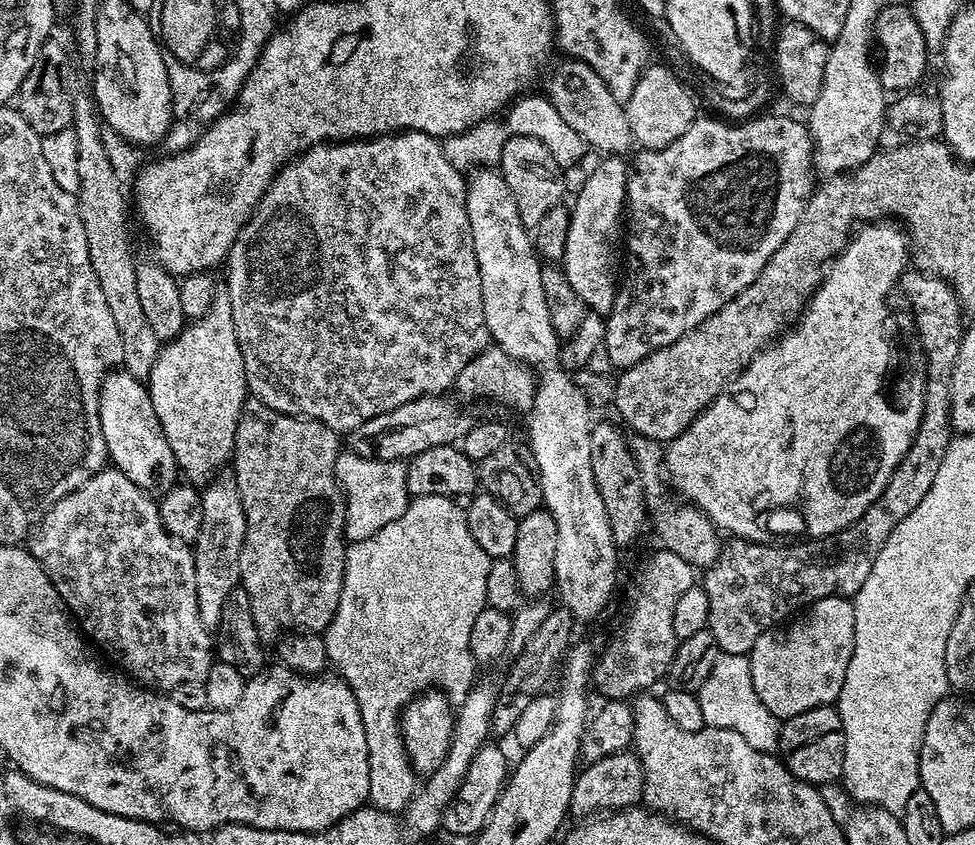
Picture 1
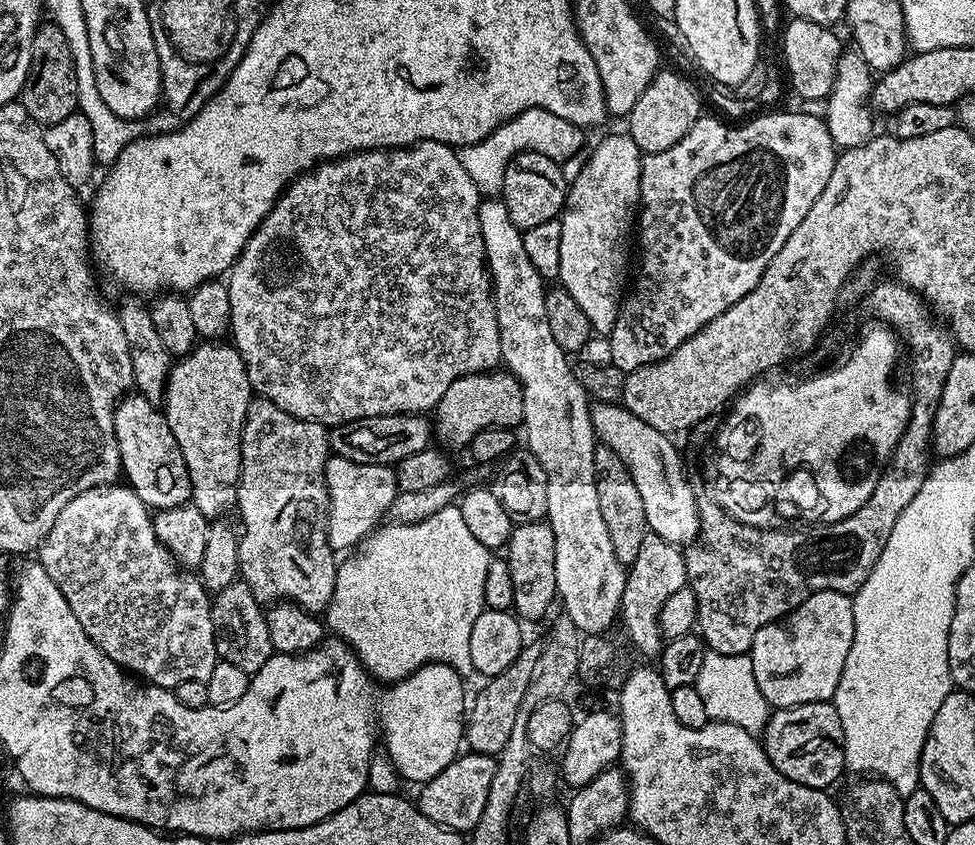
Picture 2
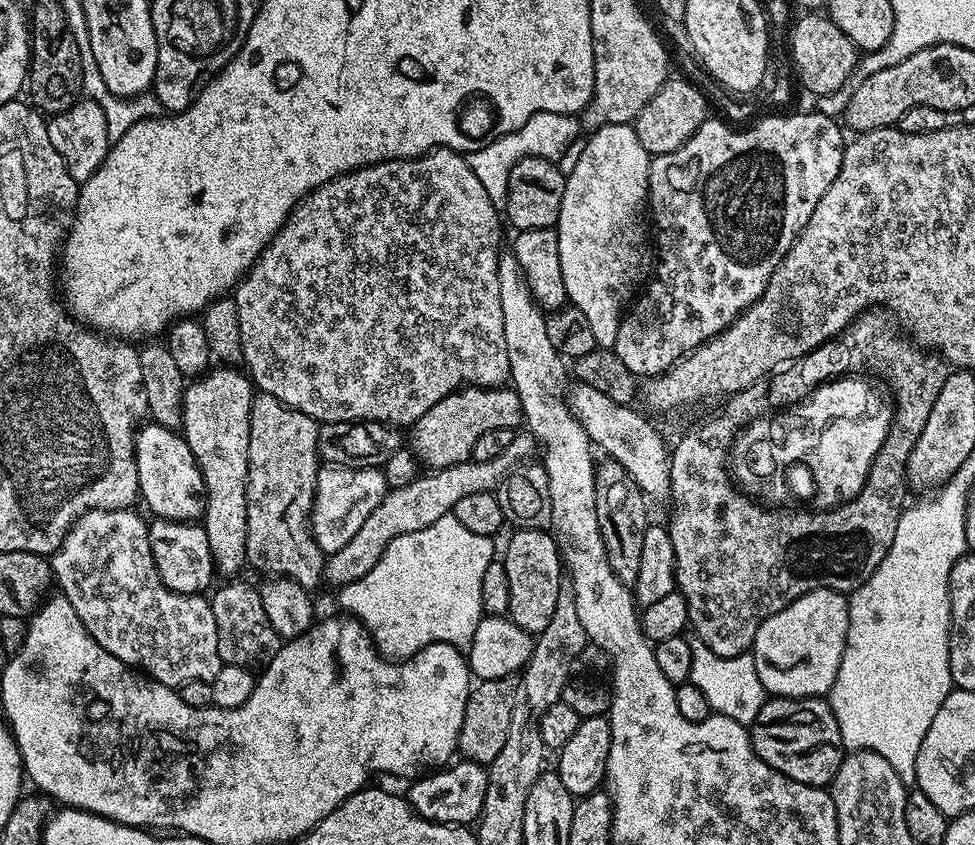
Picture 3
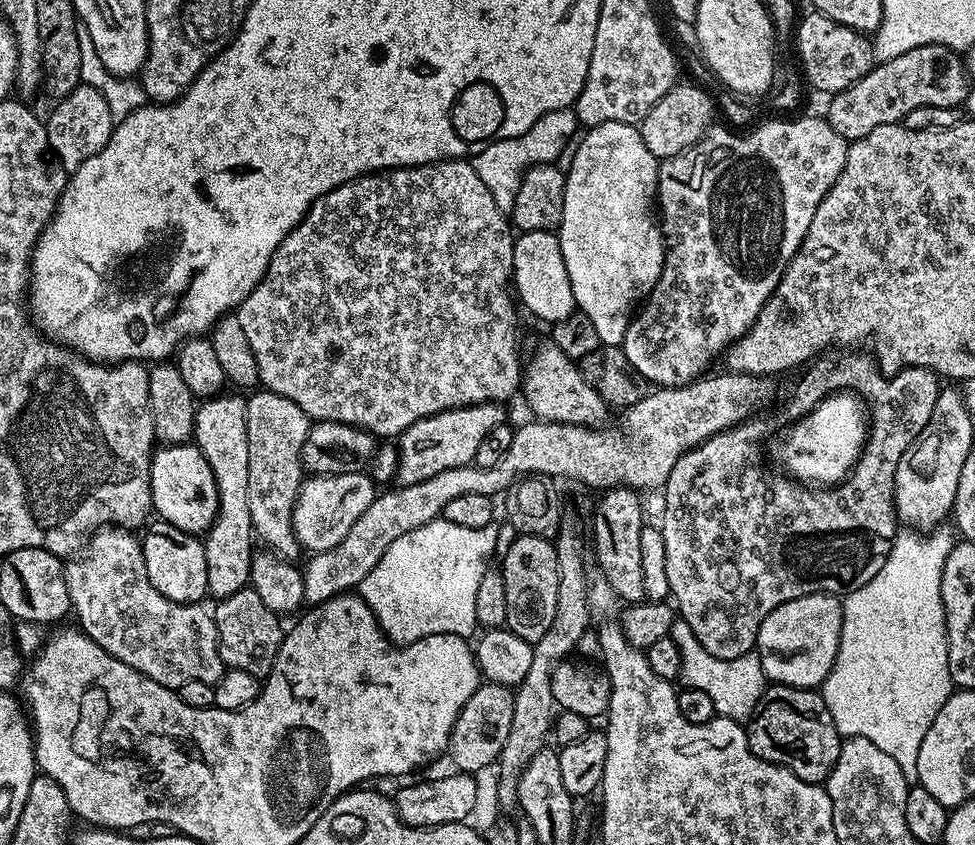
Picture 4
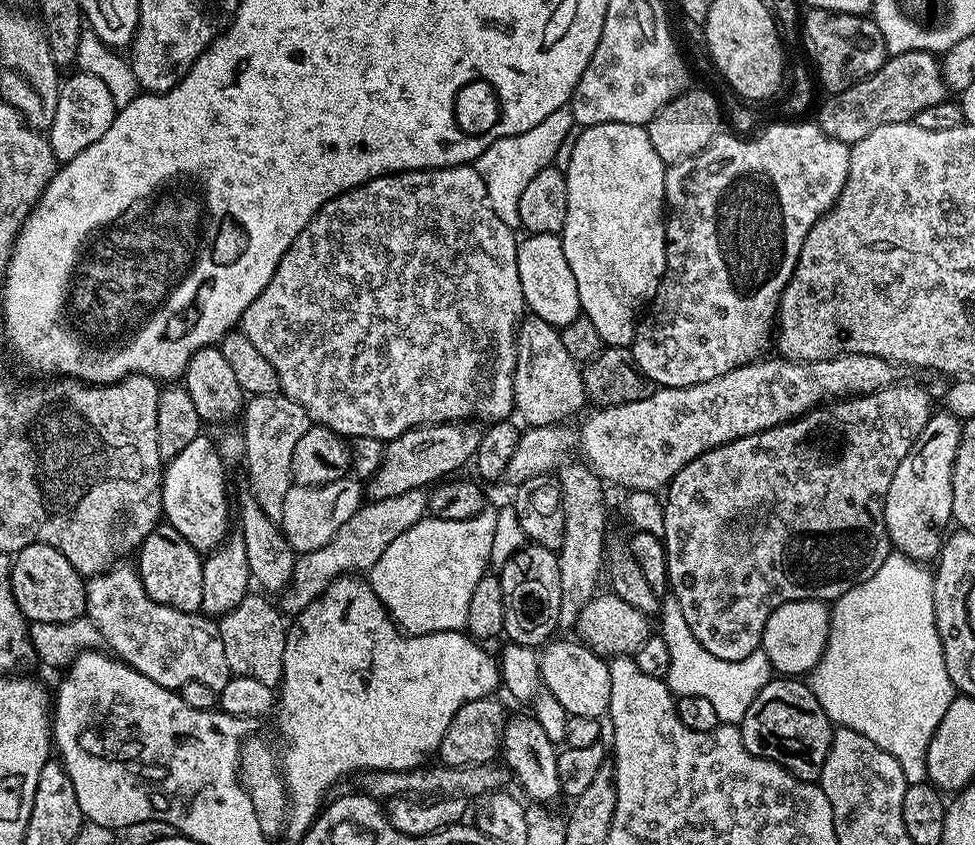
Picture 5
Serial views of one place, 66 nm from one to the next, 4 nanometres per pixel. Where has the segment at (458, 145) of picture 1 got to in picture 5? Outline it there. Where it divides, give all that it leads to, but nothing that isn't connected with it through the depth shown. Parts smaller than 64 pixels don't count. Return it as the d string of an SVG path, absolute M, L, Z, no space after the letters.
M571 107L559 108L554 110L554 114L542 118L538 126L530 126L530 130L522 134L498 138L475 160L474 166L482 182L486 182L486 194L490 198L490 206L494 214L498 214L502 222L506 222L506 226L514 230L520 228L518 202L526 190L526 185L538 175L538 170L546 170L555 165L558 149L562 147L562 142L573 123Z

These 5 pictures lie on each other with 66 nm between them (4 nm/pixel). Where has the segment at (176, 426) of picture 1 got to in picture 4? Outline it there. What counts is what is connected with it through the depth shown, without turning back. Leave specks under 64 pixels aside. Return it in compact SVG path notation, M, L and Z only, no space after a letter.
M221 394L197 407L192 435L200 452L214 470L218 492L218 514L203 537L206 550L208 596L219 602L249 587L254 533L250 518L250 442L248 441L248 402L243 395Z

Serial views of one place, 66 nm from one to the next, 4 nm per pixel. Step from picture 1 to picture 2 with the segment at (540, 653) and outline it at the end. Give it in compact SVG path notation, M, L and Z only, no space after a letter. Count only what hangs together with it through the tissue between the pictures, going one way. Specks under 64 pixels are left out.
M529 643L524 646L514 662L510 663L510 666L507 666L497 676L491 677L485 683L488 685L473 700L471 697L470 707L466 712L463 739L463 743L468 744L467 747L471 751L498 757L503 747L506 746L522 698L527 694L530 680L534 676L534 666L538 663L540 649L539 643L532 645Z

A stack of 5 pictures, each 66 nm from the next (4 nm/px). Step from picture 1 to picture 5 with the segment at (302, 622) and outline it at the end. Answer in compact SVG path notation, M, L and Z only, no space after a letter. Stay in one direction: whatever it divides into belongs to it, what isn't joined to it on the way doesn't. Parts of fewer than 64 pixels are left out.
M283 394L254 396L245 403L243 420L243 463L248 464L247 487L258 502L258 506L266 510L269 518L279 521L282 502L286 502L286 494L293 485L290 462L294 459L294 446L310 426L308 411L300 401L292 400Z

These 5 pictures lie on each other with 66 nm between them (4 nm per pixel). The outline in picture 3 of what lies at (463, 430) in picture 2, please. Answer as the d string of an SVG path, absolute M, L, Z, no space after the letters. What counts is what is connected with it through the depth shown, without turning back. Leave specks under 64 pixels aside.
M461 386L446 398L442 398L442 402L430 406L430 410L426 410L426 414L422 414L422 418L418 418L415 424L411 425L410 447L413 455L425 469L435 470L454 466L471 457L474 442L478 442L479 436L487 434L489 430L519 429L523 418L522 402L515 388Z

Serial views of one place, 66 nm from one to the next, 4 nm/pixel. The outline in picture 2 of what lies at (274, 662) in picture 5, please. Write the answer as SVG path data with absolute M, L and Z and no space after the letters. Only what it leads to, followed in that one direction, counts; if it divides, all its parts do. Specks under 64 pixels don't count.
M243 578L230 582L212 596L212 621L216 639L216 655L221 660L239 666L249 674L257 672L273 656L268 617L265 609L254 598L250 586Z

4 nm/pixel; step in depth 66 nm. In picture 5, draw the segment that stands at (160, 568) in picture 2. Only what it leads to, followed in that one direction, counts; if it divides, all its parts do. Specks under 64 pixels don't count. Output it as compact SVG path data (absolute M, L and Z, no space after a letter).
M120 562L108 569L107 572L100 572L87 581L86 606L84 611L89 620L101 632L101 638L105 645L113 648L111 651L123 663L132 667L135 672L141 672L146 680L158 682L160 688L178 690L186 686L186 682L202 682L210 686L219 694L222 686L230 678L226 666L226 650L222 650L222 634L220 625L211 616L200 612L183 612L174 610L165 604L154 602L146 594L146 586L142 586L142 578L135 567L132 568L128 562Z

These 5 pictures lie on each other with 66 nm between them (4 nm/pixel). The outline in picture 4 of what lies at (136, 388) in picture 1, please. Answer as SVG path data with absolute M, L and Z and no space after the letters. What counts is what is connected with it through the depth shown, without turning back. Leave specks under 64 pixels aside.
M195 443L160 446L152 453L150 490L155 515L193 534L207 533L218 514L218 492L214 470Z

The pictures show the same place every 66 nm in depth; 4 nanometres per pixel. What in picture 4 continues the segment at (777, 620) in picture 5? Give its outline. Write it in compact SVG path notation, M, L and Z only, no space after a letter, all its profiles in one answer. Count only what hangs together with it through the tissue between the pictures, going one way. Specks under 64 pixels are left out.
M830 592L806 594L790 602L782 602L778 610L770 610L758 630L754 649L760 658L760 671L765 681L791 688L819 689L834 666L842 638L843 603Z

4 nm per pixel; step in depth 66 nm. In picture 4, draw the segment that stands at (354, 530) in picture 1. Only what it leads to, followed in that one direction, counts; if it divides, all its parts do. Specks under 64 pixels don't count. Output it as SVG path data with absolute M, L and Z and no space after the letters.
M367 471L329 476L309 475L300 485L292 511L294 534L298 538L301 549L311 554L330 550L330 546L338 546L338 542L346 538L350 526L354 526L354 522L358 522L358 518L366 514L370 502L374 502L377 495L378 485Z

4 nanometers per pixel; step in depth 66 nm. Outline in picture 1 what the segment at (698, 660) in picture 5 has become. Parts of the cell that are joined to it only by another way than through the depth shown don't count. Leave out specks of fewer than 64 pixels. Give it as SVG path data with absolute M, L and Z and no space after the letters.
M717 655L714 670L710 670L710 678L702 682L698 695L702 718L707 727L734 730L734 734L742 734L742 738L746 738L746 742L750 742L754 750L765 750L766 713L762 706L762 698L758 698L758 690L754 690L754 678L750 678L748 656Z

